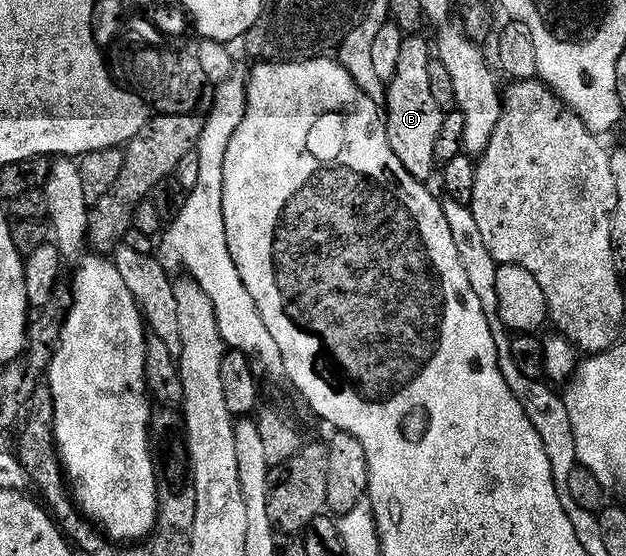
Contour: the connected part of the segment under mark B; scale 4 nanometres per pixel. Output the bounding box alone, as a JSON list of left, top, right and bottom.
[384,33,442,180]

